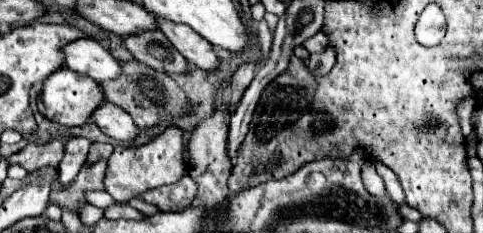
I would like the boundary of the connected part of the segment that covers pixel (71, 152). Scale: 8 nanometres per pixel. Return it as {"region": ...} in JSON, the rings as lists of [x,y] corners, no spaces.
{"region":[[[71,137],[65,141],[65,155],[63,161],[59,163],[59,181],[63,185],[71,183],[75,179],[75,175],[81,171],[85,159],[87,159],[87,151],[89,151],[91,141],[85,137]]]}

